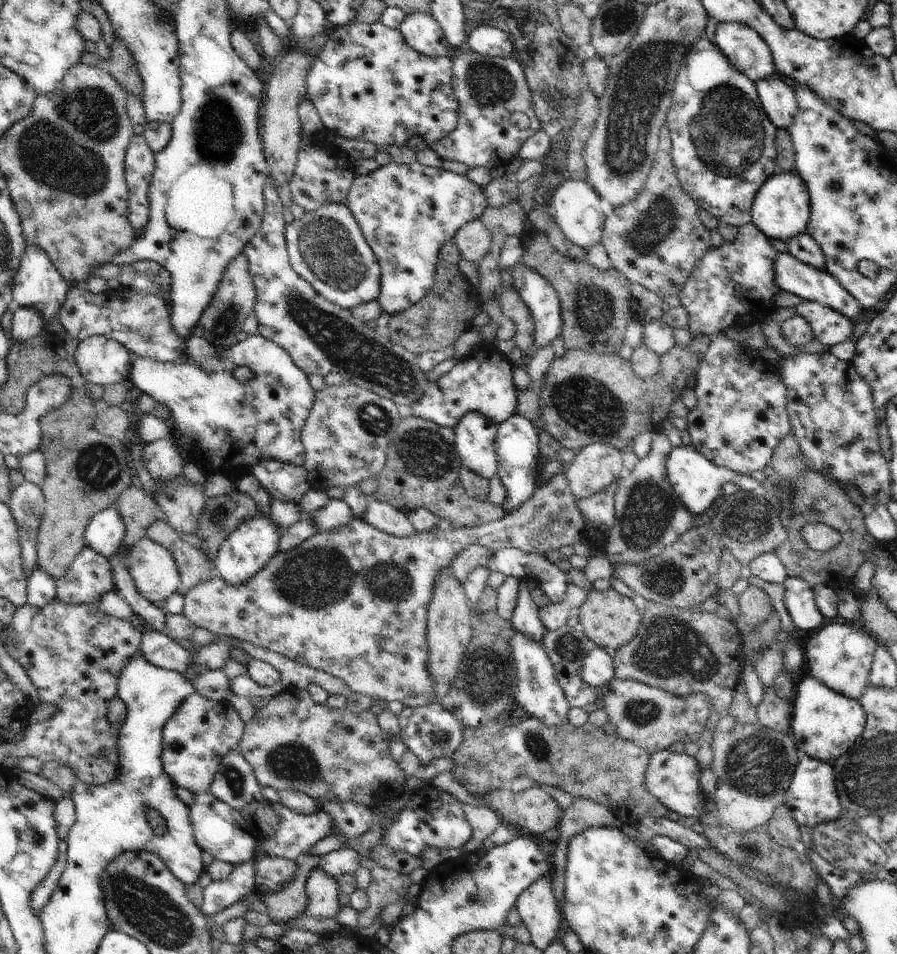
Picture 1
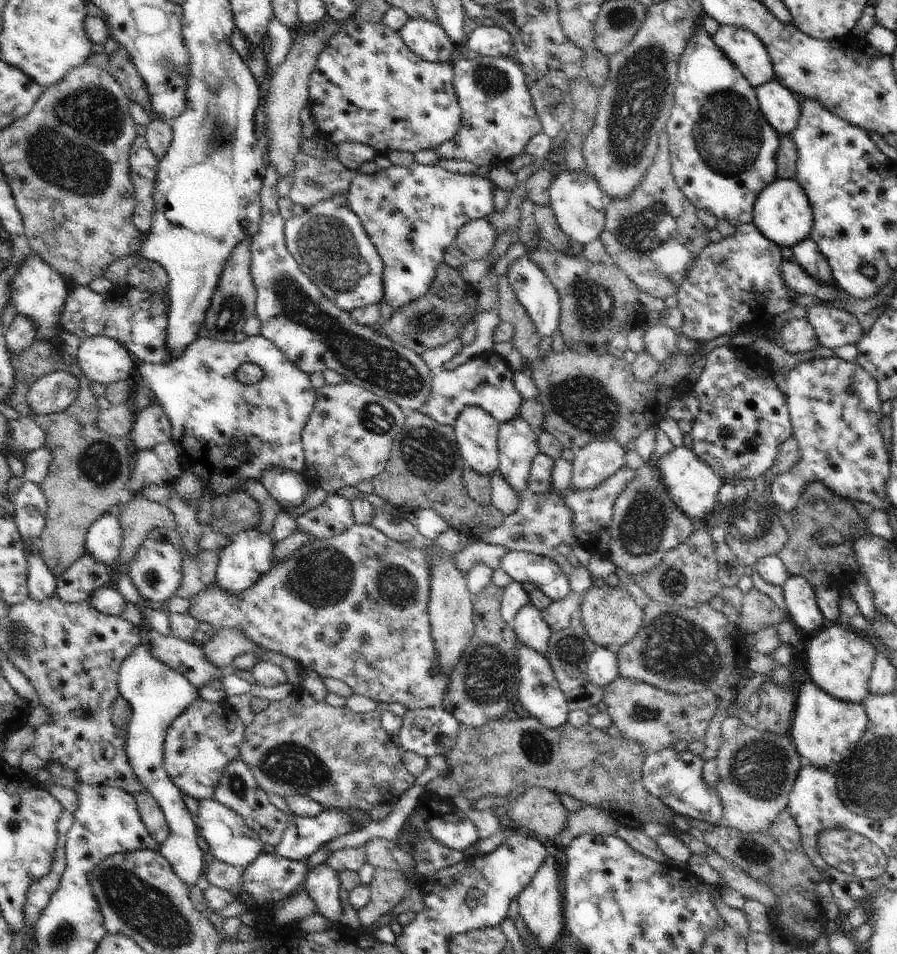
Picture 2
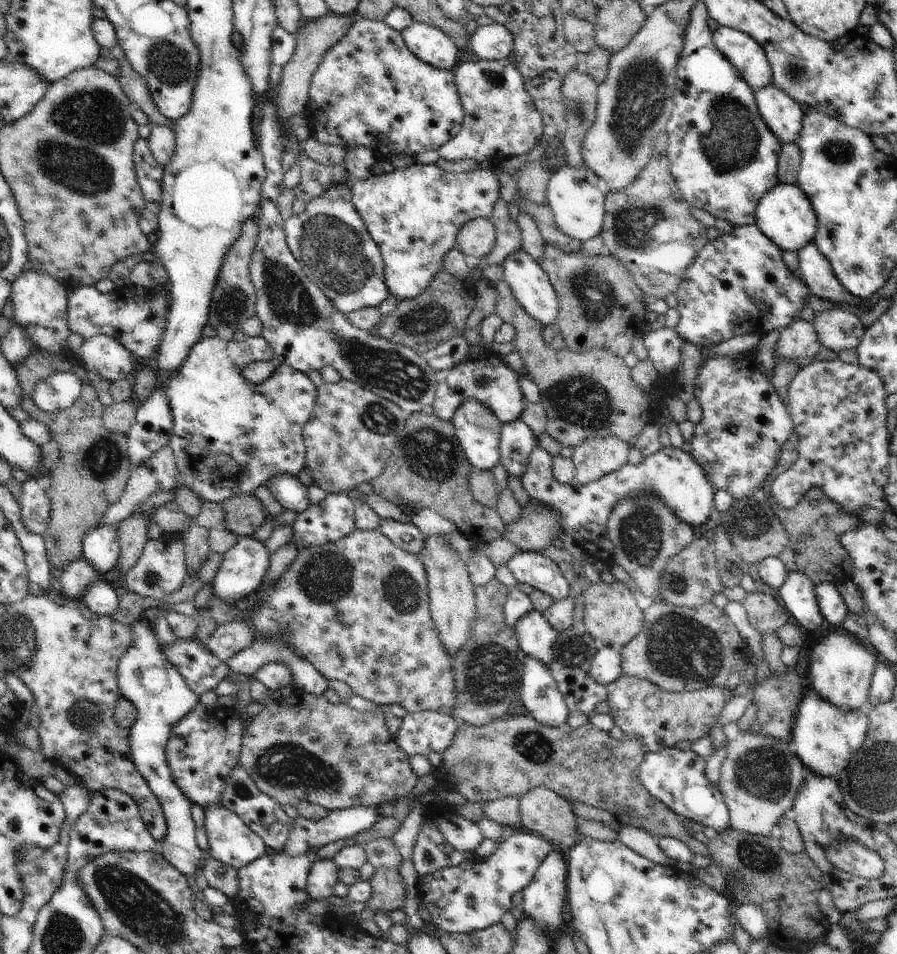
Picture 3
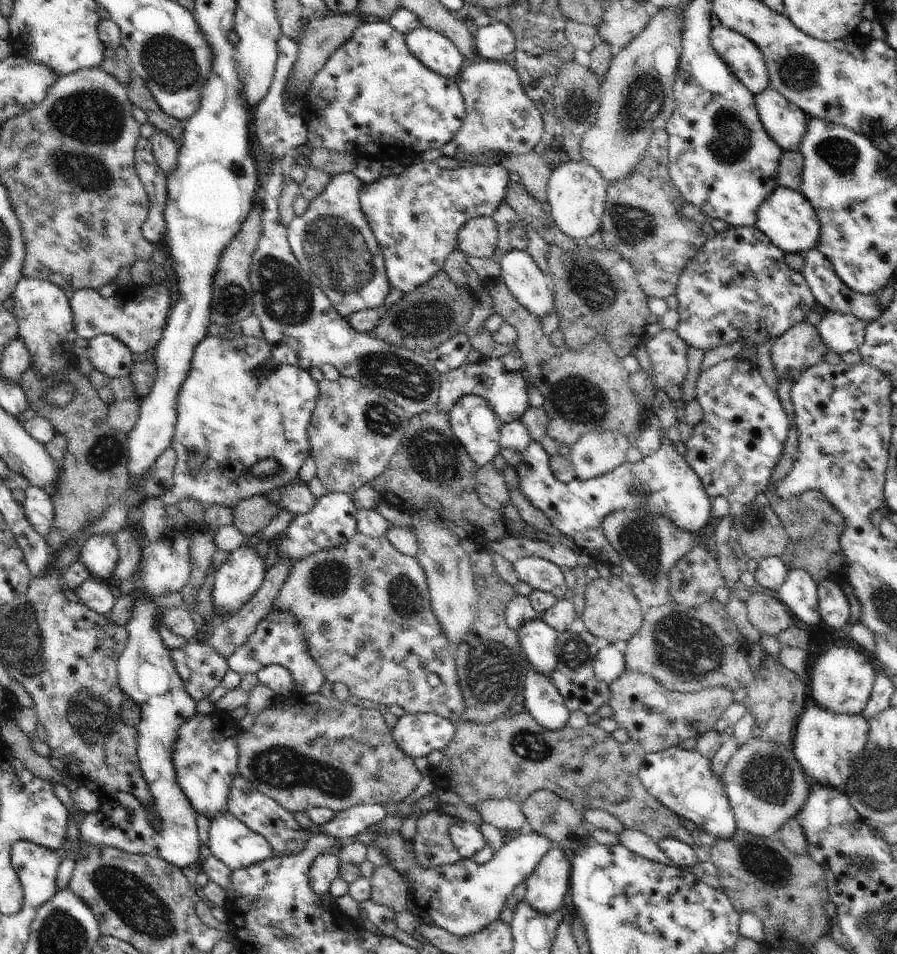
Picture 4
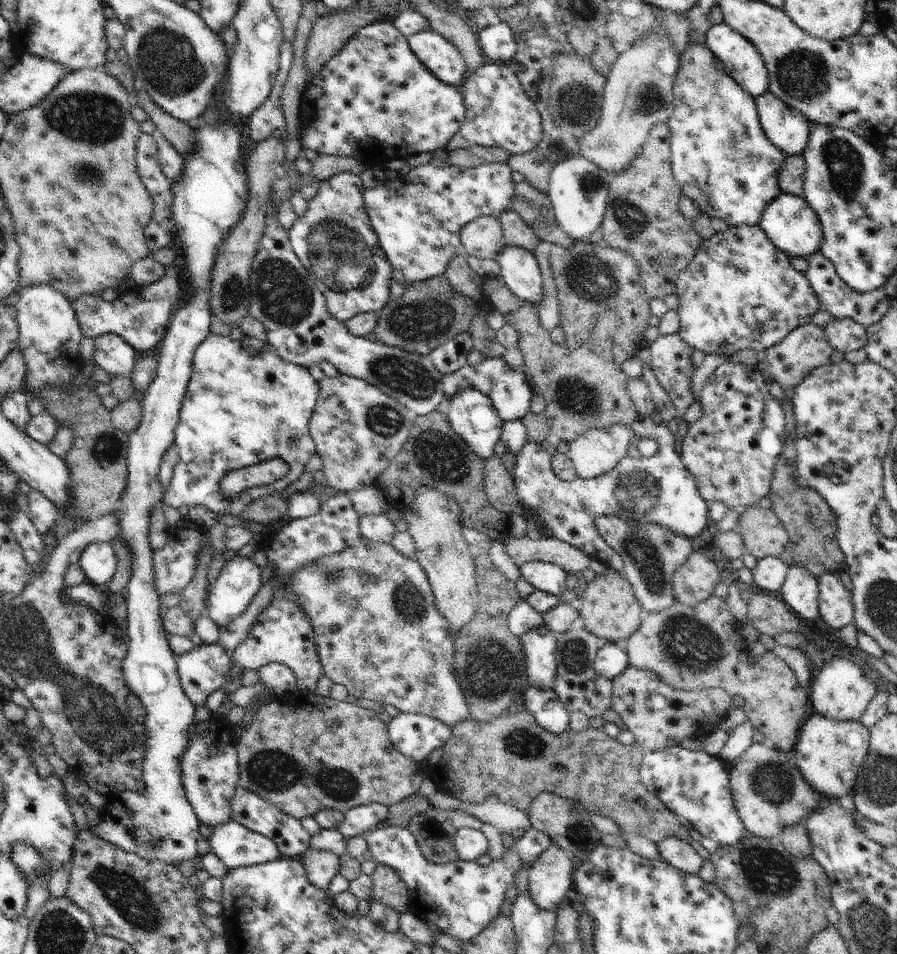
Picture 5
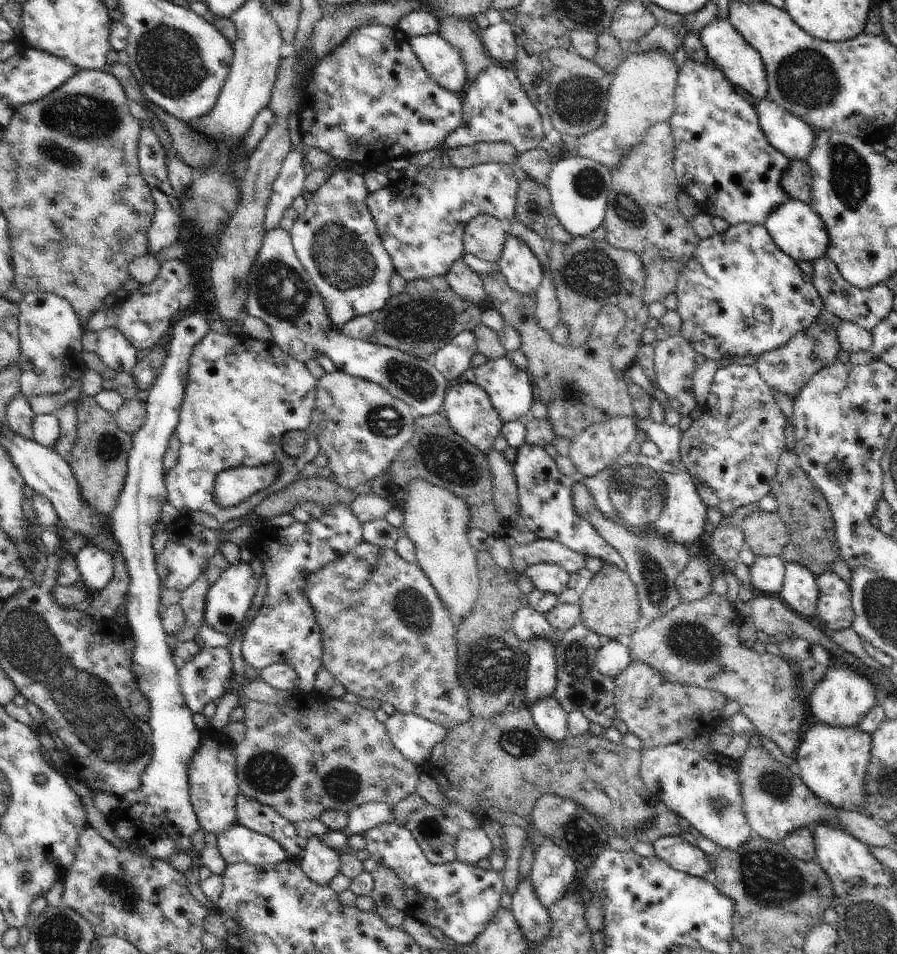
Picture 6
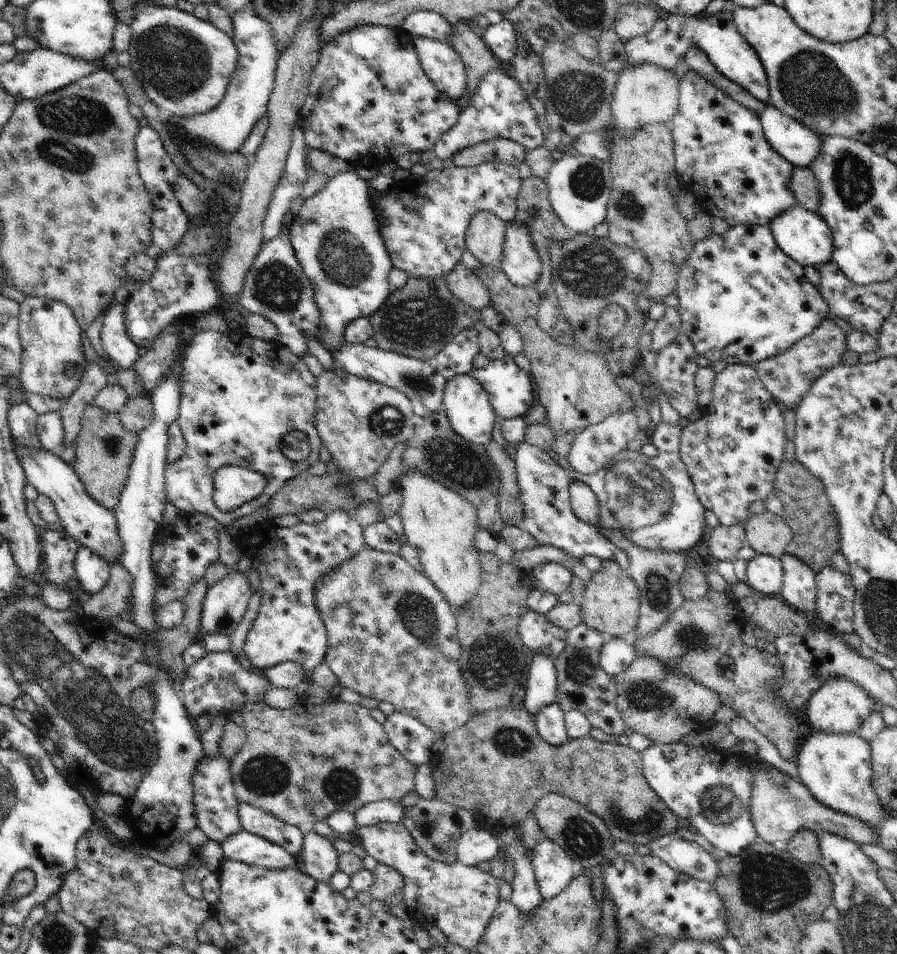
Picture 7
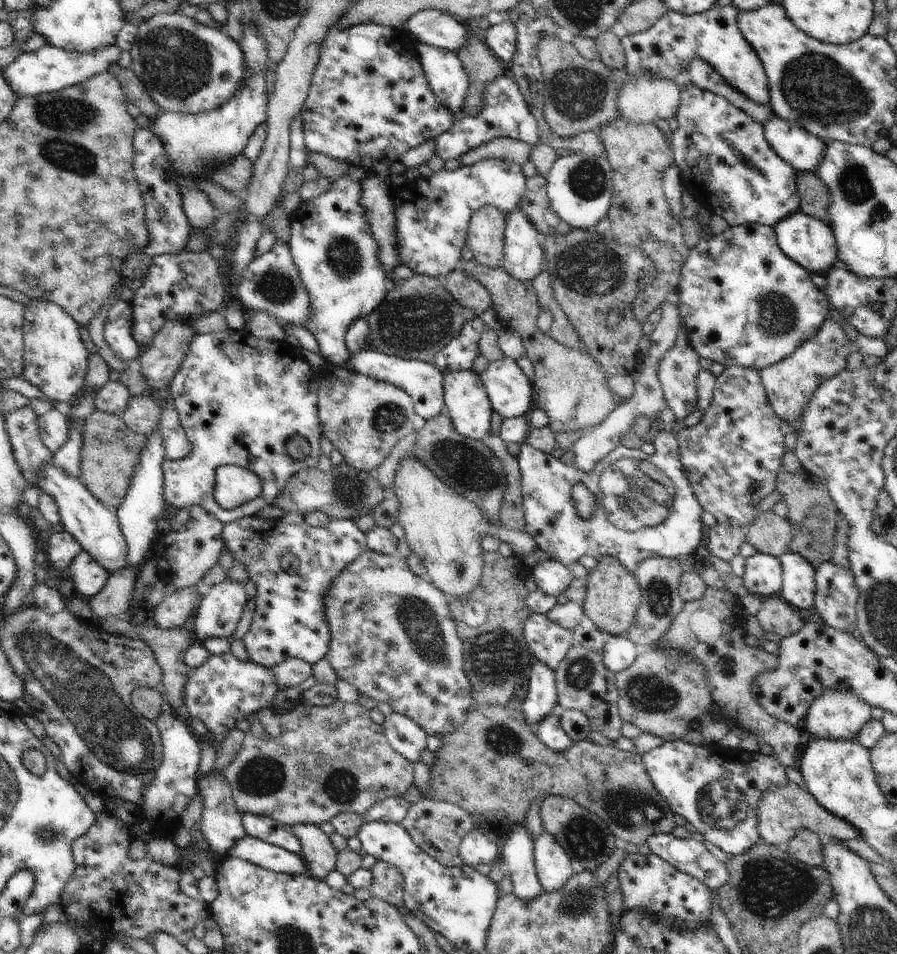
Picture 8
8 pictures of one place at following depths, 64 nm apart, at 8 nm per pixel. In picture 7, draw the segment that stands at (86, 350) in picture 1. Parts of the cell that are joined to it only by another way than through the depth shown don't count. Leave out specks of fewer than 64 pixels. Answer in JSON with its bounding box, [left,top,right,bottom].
[102,302,143,368]

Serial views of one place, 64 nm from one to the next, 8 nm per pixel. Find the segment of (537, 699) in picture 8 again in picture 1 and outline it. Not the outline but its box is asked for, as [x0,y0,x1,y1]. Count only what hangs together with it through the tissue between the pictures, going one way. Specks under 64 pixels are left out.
[510,580,548,642]

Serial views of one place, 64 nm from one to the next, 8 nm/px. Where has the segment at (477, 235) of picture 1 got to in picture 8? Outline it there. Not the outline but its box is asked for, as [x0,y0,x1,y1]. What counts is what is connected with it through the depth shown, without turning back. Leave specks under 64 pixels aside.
[465,204,505,267]

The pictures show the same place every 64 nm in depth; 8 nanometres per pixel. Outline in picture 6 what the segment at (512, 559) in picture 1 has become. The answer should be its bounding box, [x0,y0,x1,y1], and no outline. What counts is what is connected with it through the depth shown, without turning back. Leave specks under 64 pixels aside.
[524,563,570,596]

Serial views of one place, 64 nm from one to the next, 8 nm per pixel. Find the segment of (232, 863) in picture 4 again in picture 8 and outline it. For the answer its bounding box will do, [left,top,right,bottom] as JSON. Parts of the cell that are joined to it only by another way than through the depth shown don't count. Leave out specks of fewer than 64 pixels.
[229,834,306,875]

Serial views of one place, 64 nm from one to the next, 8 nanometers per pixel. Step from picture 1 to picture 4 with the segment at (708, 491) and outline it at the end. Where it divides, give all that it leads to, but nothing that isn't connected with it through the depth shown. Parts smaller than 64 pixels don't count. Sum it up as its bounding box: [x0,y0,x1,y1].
[516,435,712,567]

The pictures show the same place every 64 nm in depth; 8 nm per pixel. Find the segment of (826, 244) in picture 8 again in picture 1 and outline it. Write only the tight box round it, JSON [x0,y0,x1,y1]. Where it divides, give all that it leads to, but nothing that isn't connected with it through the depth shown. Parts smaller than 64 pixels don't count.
[751,173,811,242]

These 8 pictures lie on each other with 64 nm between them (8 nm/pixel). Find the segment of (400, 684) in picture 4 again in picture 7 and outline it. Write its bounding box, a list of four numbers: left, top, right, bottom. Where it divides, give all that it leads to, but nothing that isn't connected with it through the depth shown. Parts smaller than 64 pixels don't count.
[316,546,474,736]

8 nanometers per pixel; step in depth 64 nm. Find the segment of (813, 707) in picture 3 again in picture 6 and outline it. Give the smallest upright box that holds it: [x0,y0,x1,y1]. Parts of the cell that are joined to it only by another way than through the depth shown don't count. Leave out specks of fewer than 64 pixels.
[794,723,871,813]

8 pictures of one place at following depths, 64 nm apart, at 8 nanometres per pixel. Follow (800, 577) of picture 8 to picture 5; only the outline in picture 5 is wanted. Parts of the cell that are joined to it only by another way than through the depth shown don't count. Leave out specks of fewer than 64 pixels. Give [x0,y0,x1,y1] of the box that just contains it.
[777,565,818,623]

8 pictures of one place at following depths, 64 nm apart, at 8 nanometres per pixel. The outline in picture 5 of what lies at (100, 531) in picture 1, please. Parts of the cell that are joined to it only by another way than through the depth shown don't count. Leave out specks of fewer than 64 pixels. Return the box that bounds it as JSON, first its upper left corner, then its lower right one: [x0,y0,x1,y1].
[77,542,116,588]

